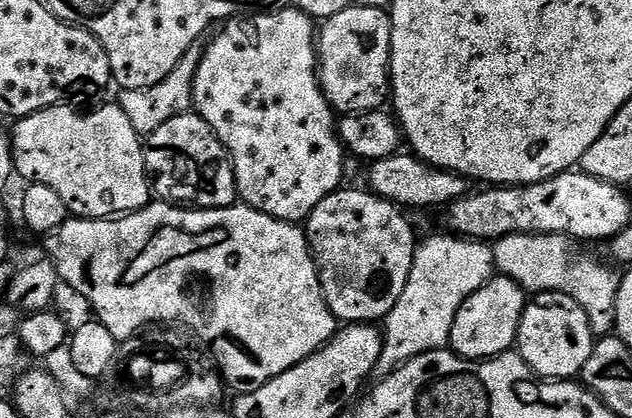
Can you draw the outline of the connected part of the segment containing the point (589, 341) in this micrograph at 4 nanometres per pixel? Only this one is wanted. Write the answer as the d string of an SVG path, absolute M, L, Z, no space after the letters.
M549 290L537 294L525 305L516 333L515 349L520 359L539 378L549 380L572 380L583 371L586 360L590 360L594 335L591 322L584 308L570 296Z

